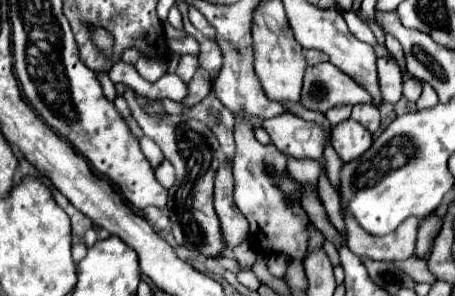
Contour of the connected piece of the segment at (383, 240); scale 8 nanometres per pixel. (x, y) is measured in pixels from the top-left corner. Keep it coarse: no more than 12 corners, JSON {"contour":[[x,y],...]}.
{"contour":[[346,211],[346,245],[358,257],[400,261],[414,255],[418,219],[390,235],[370,235]]}

